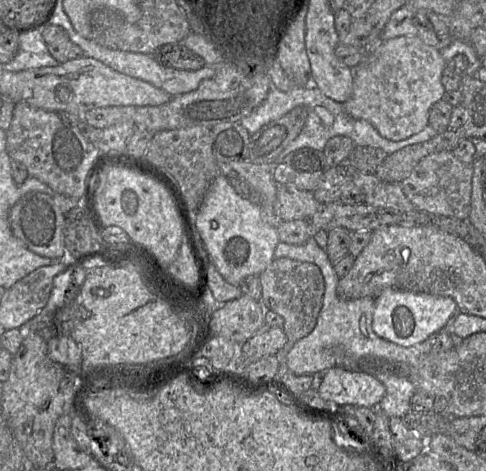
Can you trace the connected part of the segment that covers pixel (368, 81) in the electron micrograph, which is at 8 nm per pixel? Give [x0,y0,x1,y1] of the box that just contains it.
[343,35,447,141]

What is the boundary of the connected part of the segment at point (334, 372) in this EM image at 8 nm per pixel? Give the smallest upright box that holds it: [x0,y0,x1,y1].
[318,367,386,409]

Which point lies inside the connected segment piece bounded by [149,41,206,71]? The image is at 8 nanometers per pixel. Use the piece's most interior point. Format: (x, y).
(174, 55)

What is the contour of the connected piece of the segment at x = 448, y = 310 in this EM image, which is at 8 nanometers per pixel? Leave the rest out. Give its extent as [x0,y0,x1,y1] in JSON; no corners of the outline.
[372,289,458,347]

